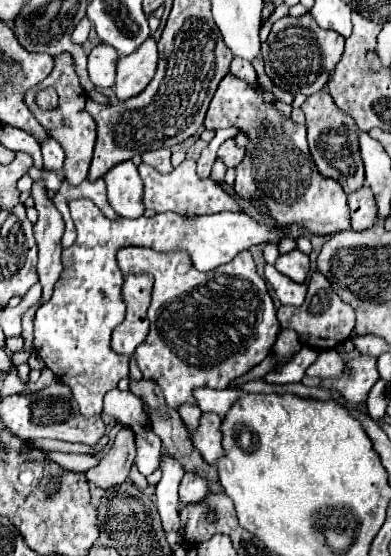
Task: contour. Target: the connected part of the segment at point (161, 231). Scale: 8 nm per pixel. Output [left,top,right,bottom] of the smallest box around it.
[34,198,284,416]

